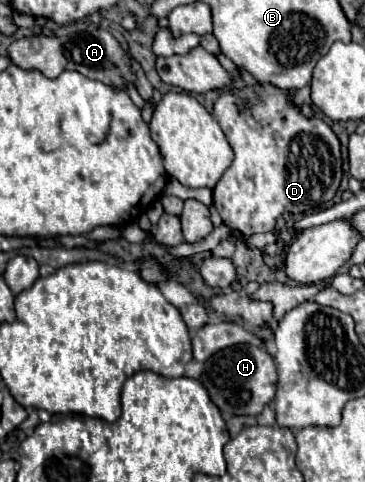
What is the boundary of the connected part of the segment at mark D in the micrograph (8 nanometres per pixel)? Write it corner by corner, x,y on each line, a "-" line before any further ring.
269,83
225,91
215,103
213,117
225,131
235,153
233,163
213,189
213,203
227,227
233,227
247,237
253,233
267,233
273,231
279,215
313,213
337,193
341,183
341,145
337,135
327,123
311,123
297,107
291,107
285,91

